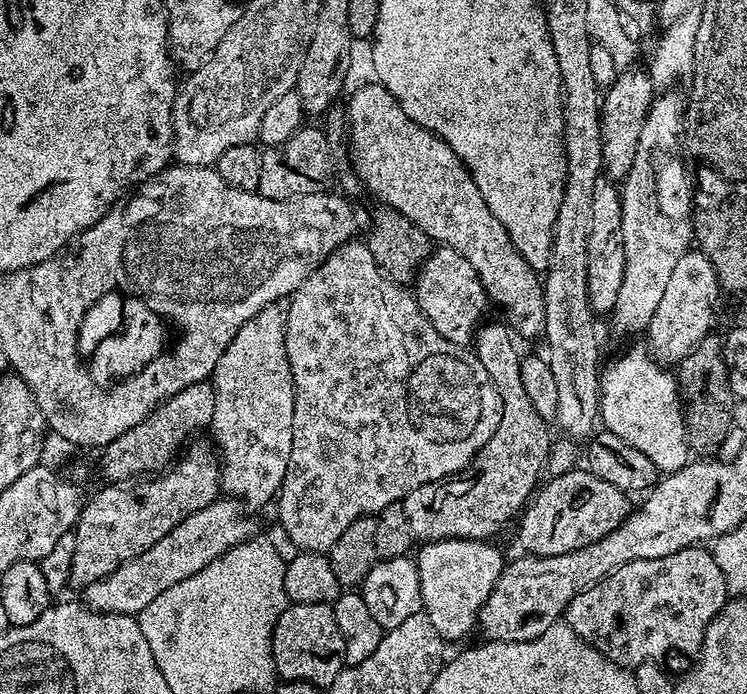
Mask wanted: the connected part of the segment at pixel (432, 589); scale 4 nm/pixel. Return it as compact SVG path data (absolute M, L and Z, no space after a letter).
M430 540L421 543L420 553L419 548L415 553L423 615L430 618L430 626L445 642L460 640L477 627L480 608L502 574L506 556L491 544L483 540Z

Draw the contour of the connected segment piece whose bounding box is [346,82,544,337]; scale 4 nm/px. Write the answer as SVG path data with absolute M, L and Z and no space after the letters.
M378 82L371 83L354 89L346 107L346 144L352 147L351 171L356 173L367 191L369 188L377 196L375 199L379 203L398 210L398 214L410 218L414 226L422 229L429 240L445 248L453 248L466 258L466 262L470 262L470 266L474 266L474 274L482 282L489 301L493 305L500 304L504 311L503 319L517 337L539 337L544 330L544 286L537 269L524 261L510 234L506 234L506 226L490 214L486 200L458 154L454 154L442 138L409 118L390 90Z

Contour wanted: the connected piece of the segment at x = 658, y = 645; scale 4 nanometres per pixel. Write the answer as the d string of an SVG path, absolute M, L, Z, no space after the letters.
M697 546L666 554L666 558L646 558L618 566L618 570L602 577L597 584L583 588L568 603L563 619L570 630L578 634L578 638L585 640L610 662L634 670L645 662L664 662L667 656L699 656L706 626L710 626L710 622L724 609L729 599L726 578L722 578L718 562L714 562L707 547Z

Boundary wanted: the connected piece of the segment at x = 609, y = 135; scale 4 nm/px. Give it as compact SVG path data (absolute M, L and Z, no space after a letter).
M628 66L617 75L609 88L603 93L602 103L600 105L600 137L602 138L602 158L604 159L604 168L607 175L613 181L623 181L624 176L630 170L634 154L638 150L638 134L642 134L642 122L646 122L648 111L654 99L654 80L647 71L644 72L637 66Z

